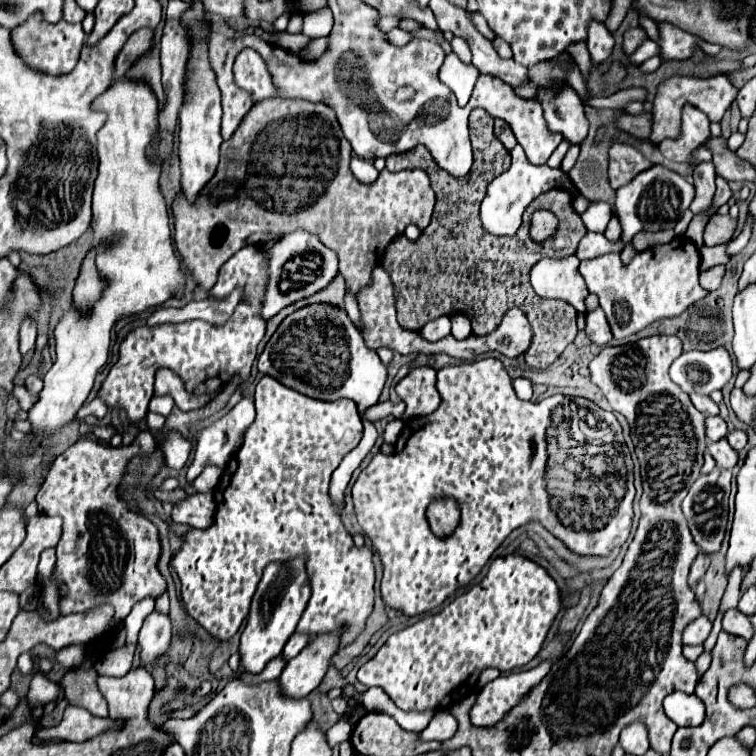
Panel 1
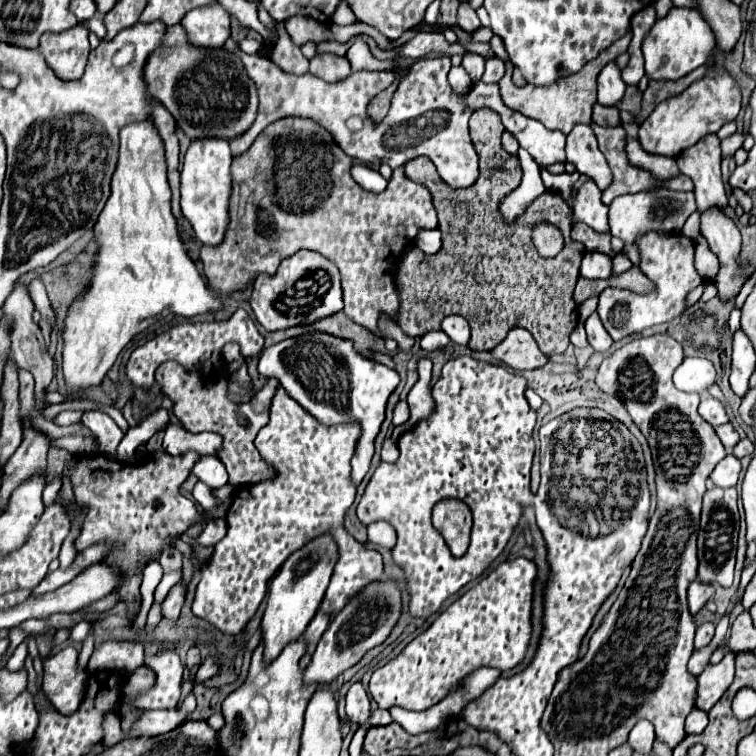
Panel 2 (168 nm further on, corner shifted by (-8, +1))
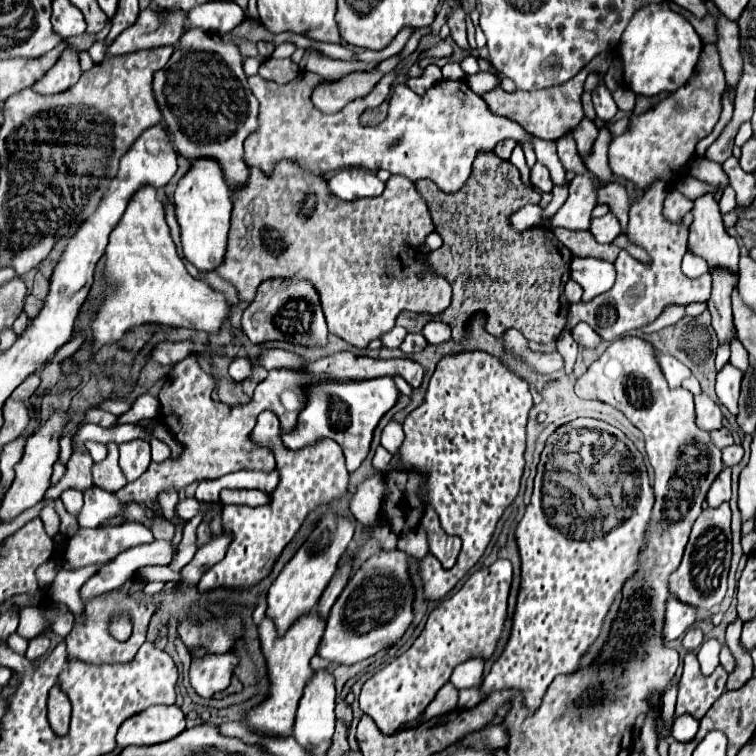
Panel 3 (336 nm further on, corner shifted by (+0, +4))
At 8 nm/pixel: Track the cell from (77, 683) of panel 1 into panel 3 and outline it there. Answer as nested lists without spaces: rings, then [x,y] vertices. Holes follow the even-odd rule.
[[[149,707],[141,713],[141,723],[133,717],[129,719],[129,733],[117,733],[117,747],[125,749],[129,745],[157,745],[177,737],[185,729],[183,711],[173,707]]]

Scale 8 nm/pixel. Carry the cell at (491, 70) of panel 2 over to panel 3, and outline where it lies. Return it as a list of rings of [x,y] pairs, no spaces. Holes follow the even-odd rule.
[[[485,71],[467,77],[467,83],[469,83],[469,87],[471,87],[477,95],[485,95],[485,93],[493,91],[497,85],[501,85],[501,81],[499,81],[495,75],[485,73]]]

